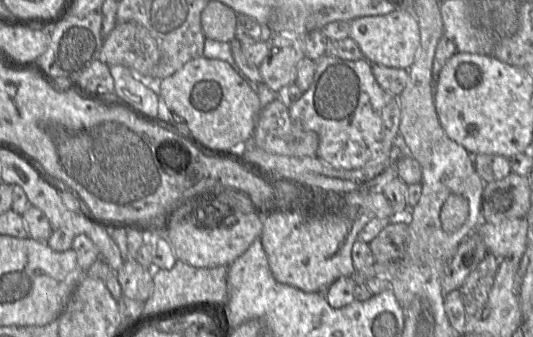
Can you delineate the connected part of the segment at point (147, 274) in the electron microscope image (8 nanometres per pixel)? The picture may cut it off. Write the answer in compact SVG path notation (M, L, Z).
M125 260L115 272L124 296L143 302L149 298L153 291L153 269L145 268L135 260Z

